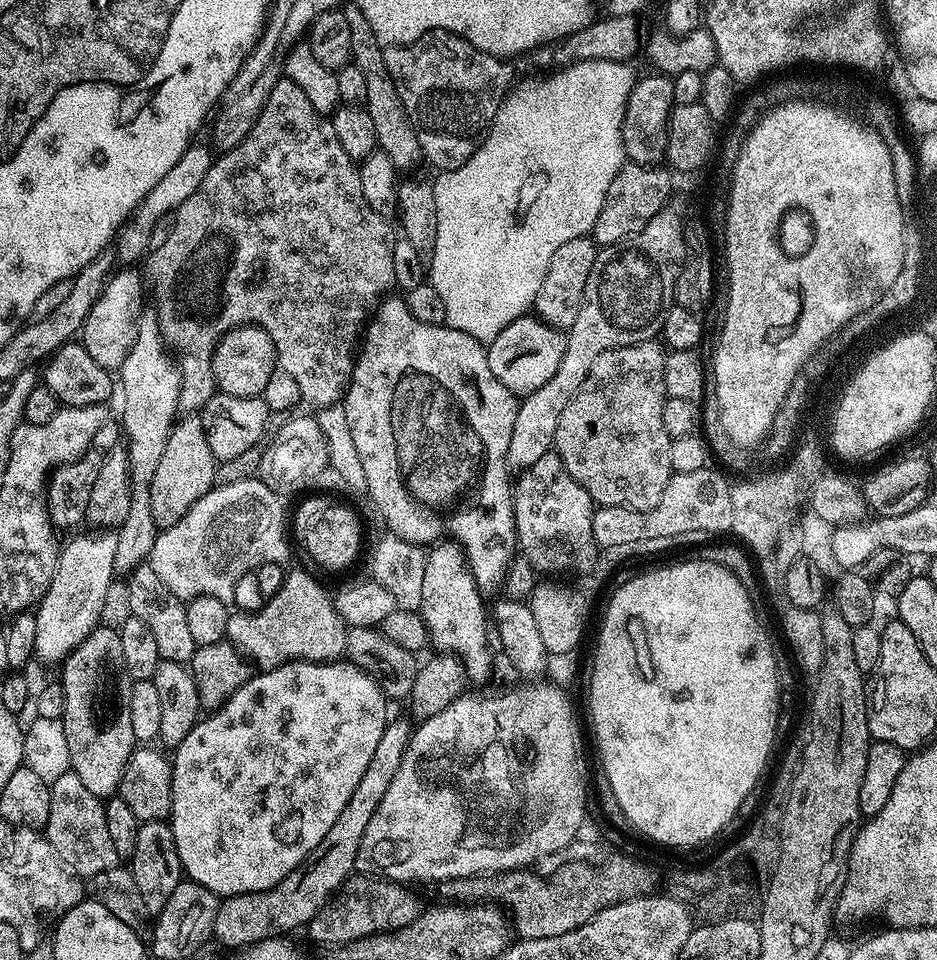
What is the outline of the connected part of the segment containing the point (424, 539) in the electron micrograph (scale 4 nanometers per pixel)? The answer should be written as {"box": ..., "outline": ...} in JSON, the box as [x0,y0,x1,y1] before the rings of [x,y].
{"box":[342,294,518,594],"outline":[[[396,294],[389,295],[380,301],[374,315],[369,319],[363,333],[362,343],[358,348],[352,366],[352,379],[342,397],[346,410],[346,423],[350,426],[350,434],[354,438],[354,447],[358,450],[358,458],[362,458],[362,470],[366,470],[366,495],[376,503],[380,516],[391,535],[402,538],[417,546],[432,546],[447,538],[455,542],[464,559],[472,578],[481,593],[488,594],[491,588],[499,589],[504,583],[504,575],[512,565],[518,552],[516,542],[516,523],[512,509],[513,481],[508,481],[510,469],[508,466],[508,451],[510,450],[510,434],[514,434],[514,418],[518,407],[518,398],[498,378],[488,365],[488,353],[481,341],[470,338],[470,334],[462,334],[462,330],[449,328],[447,324],[427,324],[418,322],[414,314],[406,306],[404,300]]]}

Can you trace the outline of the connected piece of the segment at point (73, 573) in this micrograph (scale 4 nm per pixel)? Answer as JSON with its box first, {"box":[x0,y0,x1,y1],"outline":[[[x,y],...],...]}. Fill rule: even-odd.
{"box":[34,534,117,665],"outline":[[[112,534],[92,535],[96,536],[76,536],[61,547],[54,578],[34,609],[37,620],[35,659],[44,664],[59,665],[100,624],[106,590],[110,590],[117,575],[114,566],[116,538]]]}

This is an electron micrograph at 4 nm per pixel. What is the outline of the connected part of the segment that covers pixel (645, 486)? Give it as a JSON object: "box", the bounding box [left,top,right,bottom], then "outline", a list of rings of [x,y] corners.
{"box":[554,339,674,512],"outline":[[[659,339],[606,350],[594,358],[578,394],[566,402],[566,410],[562,410],[558,418],[554,451],[597,505],[622,506],[643,512],[658,506],[662,490],[674,475],[670,466],[673,439],[666,434],[666,426],[662,426],[662,406],[668,397],[666,348]]]}

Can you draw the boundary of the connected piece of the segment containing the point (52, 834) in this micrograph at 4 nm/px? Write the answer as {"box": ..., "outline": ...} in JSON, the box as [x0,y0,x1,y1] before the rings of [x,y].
{"box":[46,771,118,878],"outline":[[[74,771],[62,774],[62,778],[50,786],[50,818],[46,825],[46,835],[65,868],[77,877],[87,878],[102,874],[102,870],[117,867],[118,857],[114,841],[110,839],[110,830],[106,826],[104,805],[105,801],[101,797],[86,790],[82,778],[78,778]]]}

